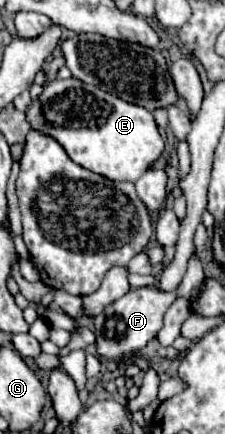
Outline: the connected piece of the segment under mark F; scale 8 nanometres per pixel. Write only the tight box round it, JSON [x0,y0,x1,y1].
[94,287,176,361]

